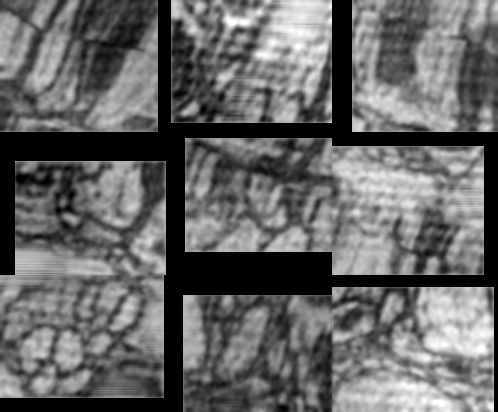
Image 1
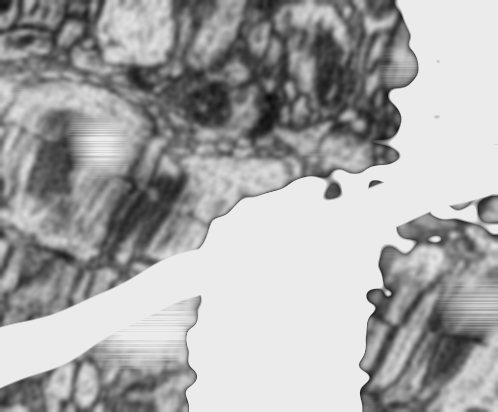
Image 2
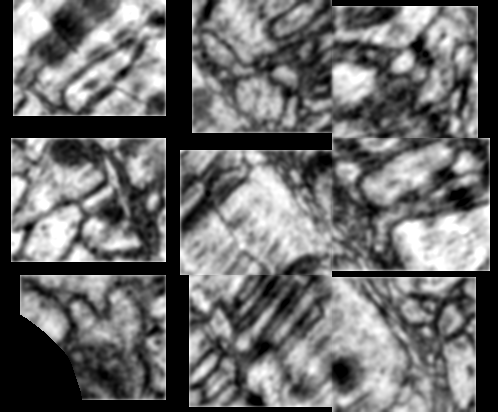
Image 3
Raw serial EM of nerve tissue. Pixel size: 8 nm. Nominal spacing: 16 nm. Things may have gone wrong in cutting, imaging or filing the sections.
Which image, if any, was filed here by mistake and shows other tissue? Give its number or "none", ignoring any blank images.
none

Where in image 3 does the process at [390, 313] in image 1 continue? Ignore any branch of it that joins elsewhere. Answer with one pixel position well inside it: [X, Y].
[451, 320]

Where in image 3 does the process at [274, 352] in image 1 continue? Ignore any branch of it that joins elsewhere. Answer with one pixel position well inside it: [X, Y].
[376, 142]

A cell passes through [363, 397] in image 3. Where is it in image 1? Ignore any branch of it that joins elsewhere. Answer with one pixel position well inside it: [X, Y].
[393, 47]

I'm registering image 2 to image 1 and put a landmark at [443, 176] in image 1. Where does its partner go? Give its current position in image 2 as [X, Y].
[293, 158]

